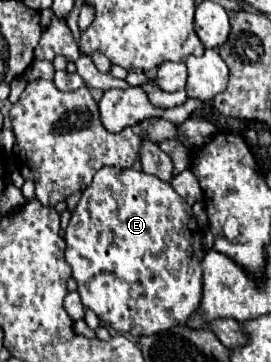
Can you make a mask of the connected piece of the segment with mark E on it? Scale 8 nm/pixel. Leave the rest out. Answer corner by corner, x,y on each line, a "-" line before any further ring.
112,166
100,168
96,172
90,188
86,188
82,192
82,198
80,198
76,210
72,212
70,224
66,228
64,240
66,240
66,262
72,268
72,278
78,284
78,294
82,298
82,304
86,308
90,308
100,318
100,322
106,324
106,326
110,326
112,330
116,330
120,334
132,334
132,336
152,336
152,334
166,332
172,326
188,324
190,316
194,316
198,312
200,302
202,302
202,268
200,268
200,262
202,262
202,256
204,256
202,230
196,224
196,218
192,214
192,208
170,186
170,182
158,180
156,176
150,176
150,174
146,174
142,170
134,170
134,168
112,168

